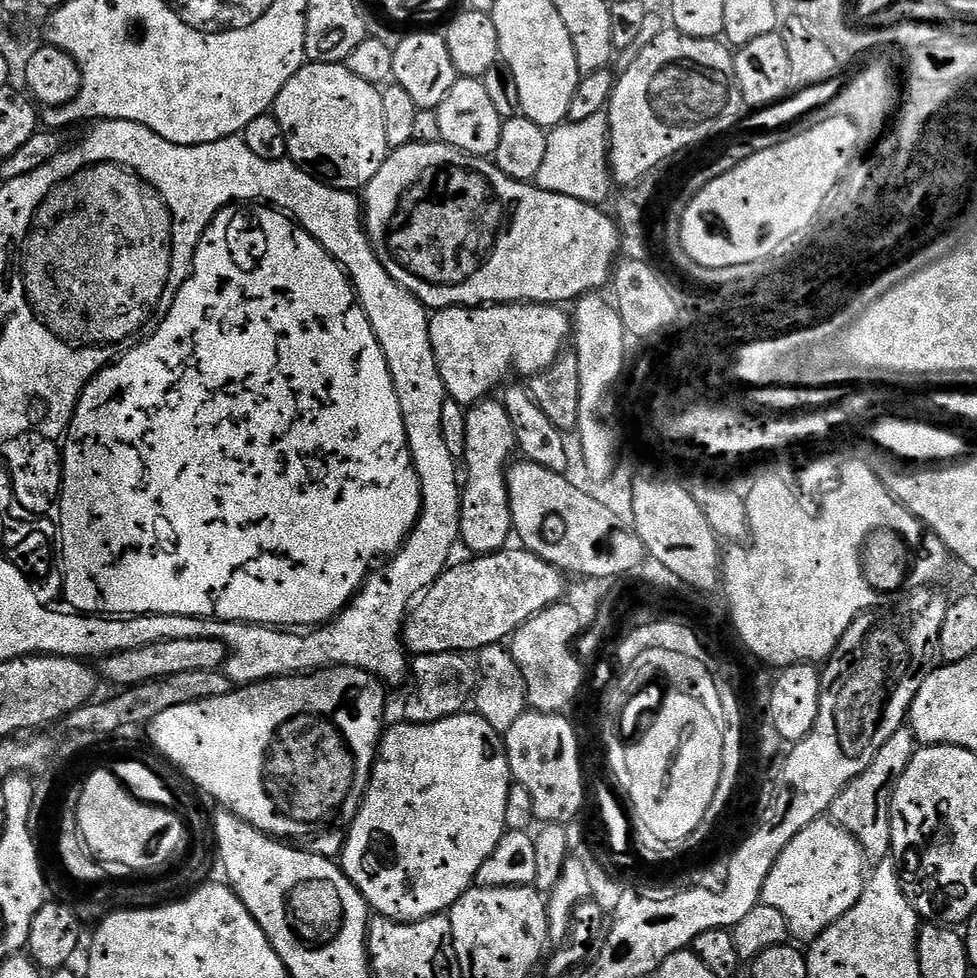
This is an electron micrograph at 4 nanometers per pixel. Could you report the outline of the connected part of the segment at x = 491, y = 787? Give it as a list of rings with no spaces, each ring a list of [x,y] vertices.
[[[465,710],[454,716],[444,717],[432,723],[396,724],[387,729],[380,738],[380,747],[376,753],[376,765],[372,767],[372,781],[368,784],[368,793],[358,814],[347,825],[344,850],[338,860],[345,874],[354,882],[356,889],[363,894],[364,901],[373,913],[387,916],[390,920],[421,920],[427,916],[439,916],[447,913],[458,898],[464,895],[476,882],[482,862],[494,854],[494,846],[503,838],[506,831],[506,798],[514,783],[508,755],[504,749],[504,738],[482,715]]]

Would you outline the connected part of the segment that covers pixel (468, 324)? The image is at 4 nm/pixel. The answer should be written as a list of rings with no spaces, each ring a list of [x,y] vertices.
[[[527,302],[433,311],[428,329],[445,393],[459,404],[471,406],[491,397],[492,391],[505,383],[504,375],[511,368],[517,368],[525,378],[545,372],[562,355],[564,339],[570,336],[570,316],[564,311],[555,304]]]

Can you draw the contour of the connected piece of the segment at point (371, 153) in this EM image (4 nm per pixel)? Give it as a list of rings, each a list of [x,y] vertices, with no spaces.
[[[305,62],[282,86],[274,105],[278,126],[286,134],[287,159],[343,192],[359,193],[367,188],[390,151],[380,93],[377,85],[351,72],[347,63]]]

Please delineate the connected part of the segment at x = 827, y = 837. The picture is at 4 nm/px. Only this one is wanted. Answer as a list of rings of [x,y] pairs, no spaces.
[[[831,818],[815,820],[782,850],[766,878],[766,886],[762,886],[761,901],[774,906],[786,918],[793,941],[814,941],[862,898],[866,883],[864,864],[862,846],[846,829]]]

